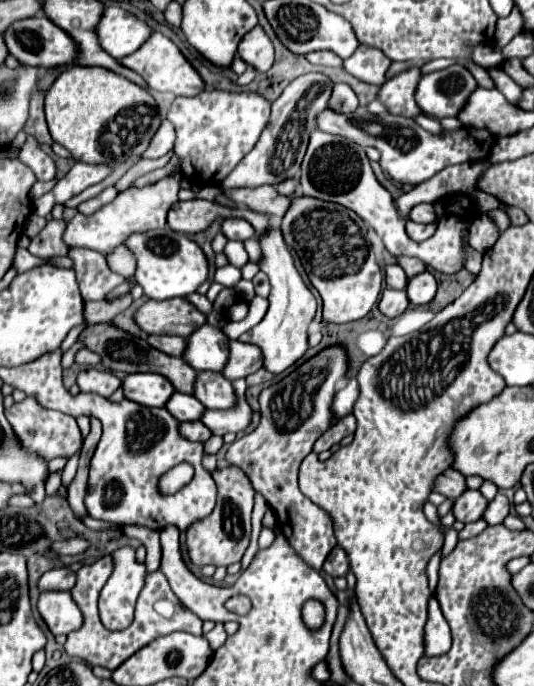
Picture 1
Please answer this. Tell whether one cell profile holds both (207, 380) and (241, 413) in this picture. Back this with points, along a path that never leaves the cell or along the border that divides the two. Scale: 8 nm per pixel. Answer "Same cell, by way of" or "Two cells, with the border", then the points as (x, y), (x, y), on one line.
Two cells, with the border (206, 409), (223, 410), (232, 407), (236, 403), (236, 395), (232, 386), (232, 382)

